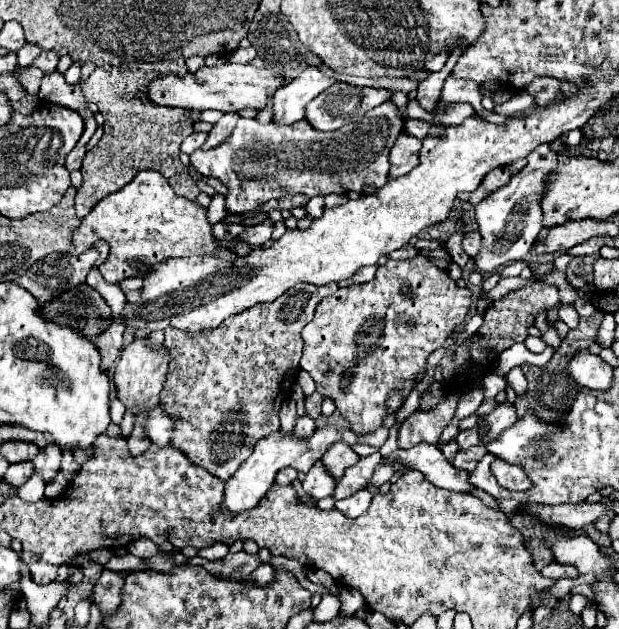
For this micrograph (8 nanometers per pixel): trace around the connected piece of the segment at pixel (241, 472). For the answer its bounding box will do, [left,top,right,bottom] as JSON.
[218,424,388,516]

